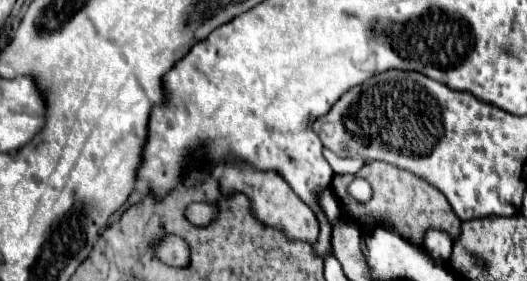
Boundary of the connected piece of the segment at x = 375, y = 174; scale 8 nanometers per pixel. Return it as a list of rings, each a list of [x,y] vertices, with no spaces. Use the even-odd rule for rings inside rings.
[[[370,161],[356,175],[336,175],[332,179],[332,189],[334,189],[334,195],[338,195],[338,199],[344,203],[344,207],[354,217],[368,215],[368,217],[372,217],[376,221],[382,221],[388,227],[392,227],[394,231],[398,231],[398,235],[402,235],[402,239],[406,239],[408,243],[412,243],[416,247],[424,245],[424,233],[428,229],[446,231],[452,237],[452,241],[456,241],[460,237],[462,221],[456,217],[456,213],[452,211],[452,207],[446,201],[446,197],[440,191],[436,191],[432,185],[422,183],[422,179],[416,179],[414,175],[408,175],[408,171],[400,171],[398,167],[392,167],[388,163]],[[356,177],[366,179],[372,185],[372,189],[374,189],[374,195],[372,195],[372,199],[366,205],[356,203],[346,193],[346,187]]]

